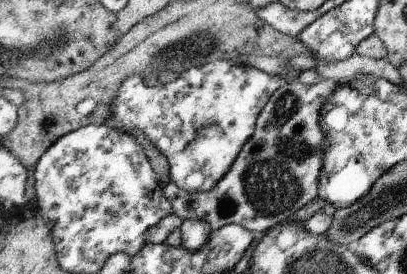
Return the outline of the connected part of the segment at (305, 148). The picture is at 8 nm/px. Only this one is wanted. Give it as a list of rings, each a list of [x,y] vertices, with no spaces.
[[[321,78],[318,84],[293,81],[279,86],[269,98],[255,124],[255,132],[235,164],[209,192],[193,194],[167,182],[164,192],[172,203],[173,213],[183,220],[207,222],[211,232],[237,224],[257,234],[269,234],[275,226],[297,218],[309,202],[318,197],[321,168],[329,138],[321,128],[321,106],[345,81]]]

